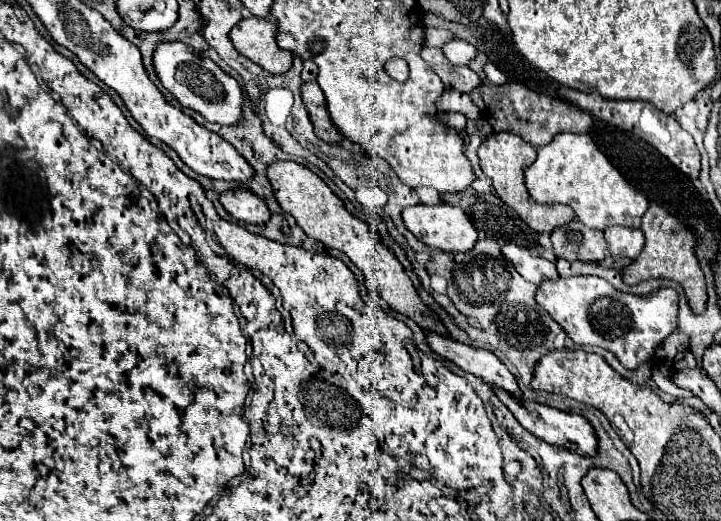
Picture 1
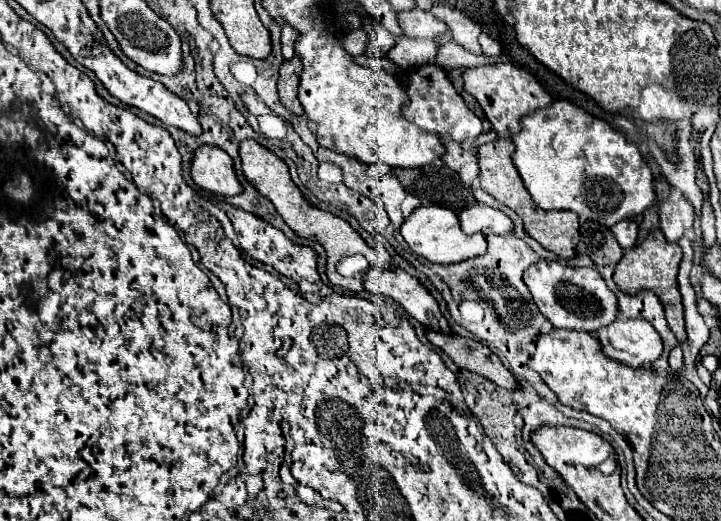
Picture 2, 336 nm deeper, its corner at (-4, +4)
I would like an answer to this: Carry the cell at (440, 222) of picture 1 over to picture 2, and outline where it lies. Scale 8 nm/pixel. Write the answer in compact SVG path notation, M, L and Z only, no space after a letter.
M420 206L416 208L402 224L400 234L408 242L410 250L420 254L422 258L434 262L434 264L454 264L468 258L484 256L486 252L486 238L482 234L466 236L460 228L460 220L454 212L440 206Z

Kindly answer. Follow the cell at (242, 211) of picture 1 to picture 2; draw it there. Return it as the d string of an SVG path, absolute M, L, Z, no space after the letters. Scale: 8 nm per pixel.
M202 146L196 150L192 160L192 180L196 186L224 198L238 196L244 190L236 176L232 158L212 146Z

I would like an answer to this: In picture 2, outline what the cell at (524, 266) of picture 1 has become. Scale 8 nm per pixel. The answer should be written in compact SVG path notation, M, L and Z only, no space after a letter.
M474 204L472 208L466 208L458 218L460 218L462 230L466 234L476 234L476 232L480 232L484 236L514 234L514 224L504 212L482 206L482 204Z

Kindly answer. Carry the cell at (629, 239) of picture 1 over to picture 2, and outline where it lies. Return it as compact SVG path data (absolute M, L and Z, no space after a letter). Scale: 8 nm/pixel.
M622 220L618 224L614 224L610 228L618 240L618 244L624 250L630 250L636 244L636 236L638 236L638 224L634 220Z

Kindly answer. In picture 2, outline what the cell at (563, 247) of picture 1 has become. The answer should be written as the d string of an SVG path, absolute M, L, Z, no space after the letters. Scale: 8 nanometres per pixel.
M590 220L580 222L580 242L576 246L576 252L590 256L596 266L616 264L624 256L624 250L620 248L620 244L616 244L610 228Z

